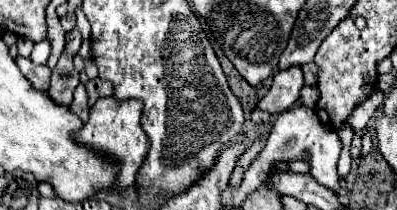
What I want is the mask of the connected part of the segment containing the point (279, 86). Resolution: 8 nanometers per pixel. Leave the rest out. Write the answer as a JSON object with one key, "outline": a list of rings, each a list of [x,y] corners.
{"outline":[[[301,68],[281,70],[273,76],[273,84],[269,92],[259,100],[257,108],[269,114],[281,114],[297,102],[301,86],[303,86]]]}

